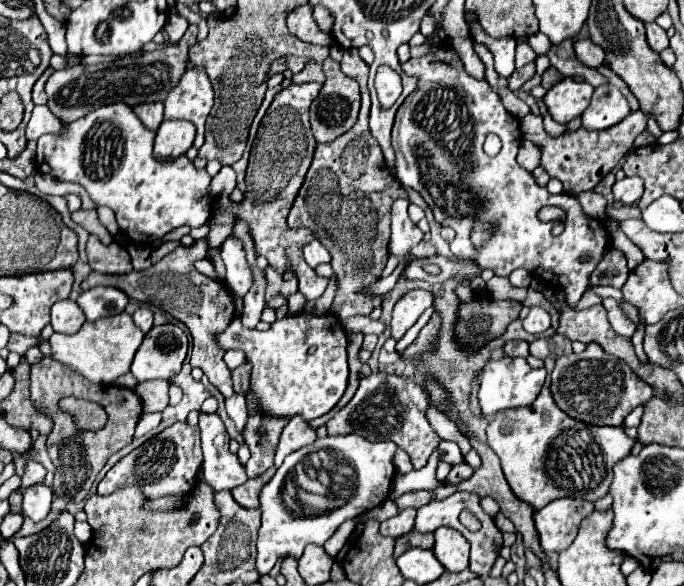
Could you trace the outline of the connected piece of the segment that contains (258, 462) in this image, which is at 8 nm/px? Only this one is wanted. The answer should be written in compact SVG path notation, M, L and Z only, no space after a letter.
M248 415L246 427L242 431L244 443L250 449L250 461L246 465L248 477L262 475L268 467L274 465L274 451L280 439L280 431L288 421L282 419L264 419L264 415Z

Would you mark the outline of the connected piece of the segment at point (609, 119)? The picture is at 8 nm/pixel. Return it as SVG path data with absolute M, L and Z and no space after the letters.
M604 83L594 89L592 105L582 115L582 125L586 129L598 131L620 123L630 113L630 105L618 87Z

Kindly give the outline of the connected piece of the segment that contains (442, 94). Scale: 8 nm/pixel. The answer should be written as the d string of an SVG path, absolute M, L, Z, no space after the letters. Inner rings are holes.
M426 55L420 59L410 59L402 63L402 69L406 75L412 75L418 79L418 87L414 93L406 97L406 101L400 105L392 129L392 147L398 155L396 159L396 179L414 191L418 191L428 207L434 213L434 219L442 227L452 227L456 231L456 237L450 243L450 251L454 257L476 257L482 269L492 269L496 275L510 275L514 269L524 267L528 271L532 269L546 269L554 273L558 279L566 277L566 303L572 307L580 301L584 291L590 287L588 275L596 269L596 263L600 263L600 255L604 255L604 247L610 247L610 237L606 233L604 221L588 217L578 199L566 193L550 195L546 187L538 187L532 173L522 169L516 161L516 153L522 143L520 135L520 121L512 117L500 103L500 97L490 89L486 81L478 81L470 77L462 63L454 59L454 67L438 61L434 55ZM488 133L496 133L502 141L502 151L496 157L490 157L484 153L482 145L486 141ZM546 205L556 205L566 213L564 219L564 231L562 235L552 235L552 229L558 221L544 223L538 219L538 211ZM476 219L498 223L498 229L490 237L490 241L480 249L474 251L470 243L470 231ZM590 253L590 261L582 263L582 255Z

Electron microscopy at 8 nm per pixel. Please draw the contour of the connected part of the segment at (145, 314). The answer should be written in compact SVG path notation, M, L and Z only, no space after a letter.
M138 307L132 317L142 333L148 333L152 329L152 311L148 307Z

